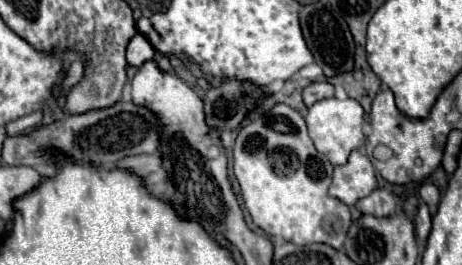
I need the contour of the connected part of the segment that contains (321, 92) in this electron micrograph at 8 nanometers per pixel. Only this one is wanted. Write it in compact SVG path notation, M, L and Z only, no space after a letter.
M311 83L303 89L303 101L307 107L311 107L313 103L321 101L321 99L327 99L327 97L333 97L335 95L335 87L331 83Z

